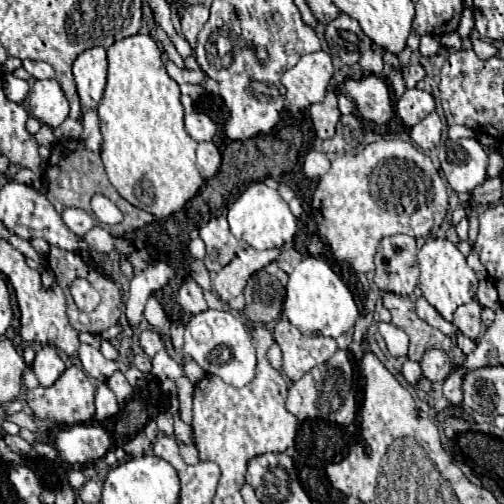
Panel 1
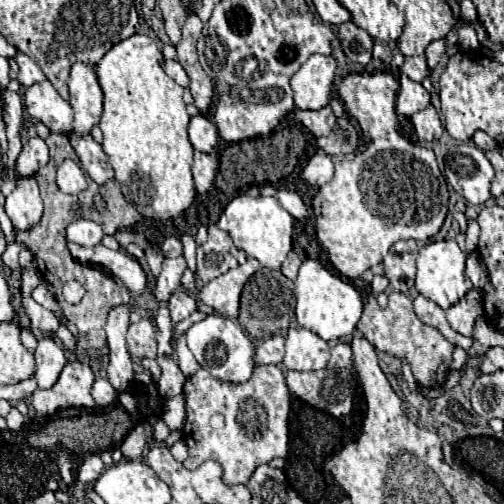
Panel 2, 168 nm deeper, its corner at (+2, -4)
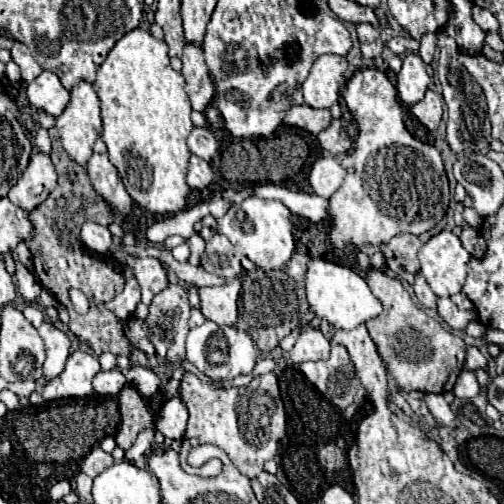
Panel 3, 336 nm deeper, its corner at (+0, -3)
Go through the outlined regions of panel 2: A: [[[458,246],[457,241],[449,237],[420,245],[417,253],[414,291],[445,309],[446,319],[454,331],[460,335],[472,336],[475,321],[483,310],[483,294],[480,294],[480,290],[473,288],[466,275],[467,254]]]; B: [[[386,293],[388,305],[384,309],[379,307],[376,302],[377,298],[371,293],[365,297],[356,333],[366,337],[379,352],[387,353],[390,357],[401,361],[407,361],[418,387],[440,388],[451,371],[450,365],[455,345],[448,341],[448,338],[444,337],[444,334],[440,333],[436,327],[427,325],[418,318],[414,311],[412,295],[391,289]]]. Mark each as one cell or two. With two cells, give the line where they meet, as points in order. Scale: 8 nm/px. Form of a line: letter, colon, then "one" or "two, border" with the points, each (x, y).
A: two, border (472, 288), (458, 300), (445, 310)
B: one

